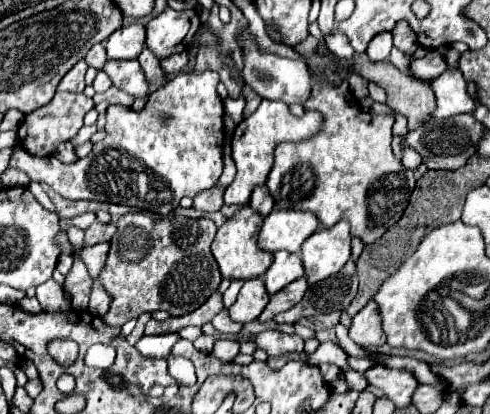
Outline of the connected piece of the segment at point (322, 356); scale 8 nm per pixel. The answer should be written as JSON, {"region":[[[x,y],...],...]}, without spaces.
{"region":[[[325,342],[321,344],[315,354],[309,354],[309,362],[319,366],[319,364],[335,364],[339,366],[341,370],[347,370],[349,364],[347,364],[347,354],[343,352],[343,348],[339,348],[335,342]]]}

